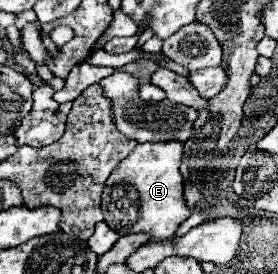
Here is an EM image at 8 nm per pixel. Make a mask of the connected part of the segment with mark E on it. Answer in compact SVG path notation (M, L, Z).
M143 143L137 145L109 175L101 209L105 213L105 223L117 235L147 233L151 241L171 239L181 221L189 215L183 199L183 177L179 173L181 157L181 143Z

